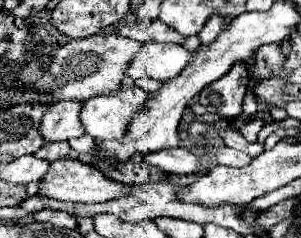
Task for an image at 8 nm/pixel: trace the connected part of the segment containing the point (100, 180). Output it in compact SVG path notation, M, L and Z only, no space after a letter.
M61 158L51 162L47 174L39 180L39 190L37 196L45 196L45 198L55 198L61 202L105 202L105 200L113 200L117 196L125 196L125 192L129 192L131 186L123 186L115 180L109 180L107 176L103 176L103 172L99 172L97 168L93 168L91 164L87 164L81 158Z

